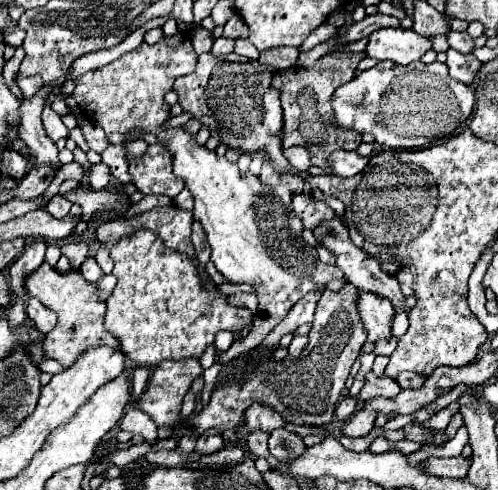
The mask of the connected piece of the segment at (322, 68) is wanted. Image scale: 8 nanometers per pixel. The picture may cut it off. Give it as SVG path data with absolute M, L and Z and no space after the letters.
M340 50L340 52L322 56L312 68L292 66L292 68L274 72L274 84L280 90L280 100L284 110L284 140L282 140L284 148L290 148L290 146L308 148L308 152L312 152L312 164L324 168L326 158L334 150L356 150L360 146L362 136L358 132L336 126L334 112L330 106L330 96L338 86L354 78L356 66L362 58L364 54Z

